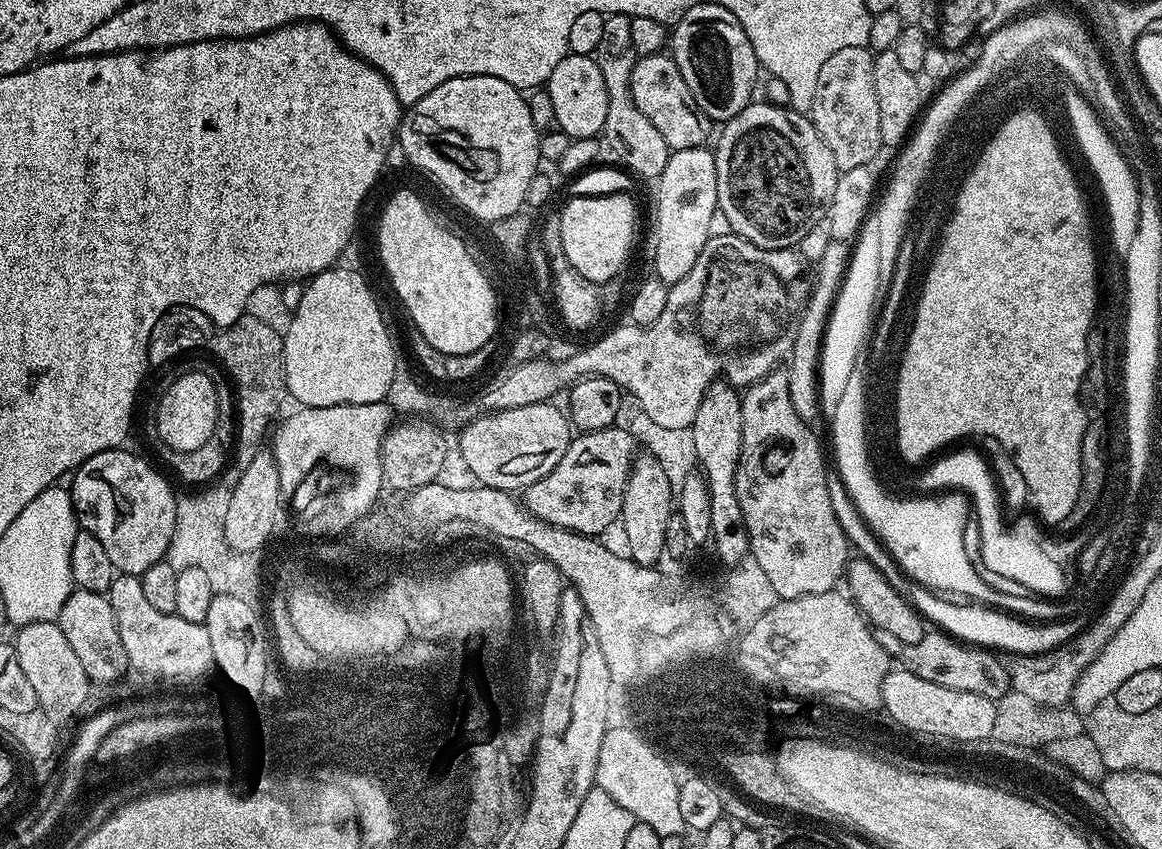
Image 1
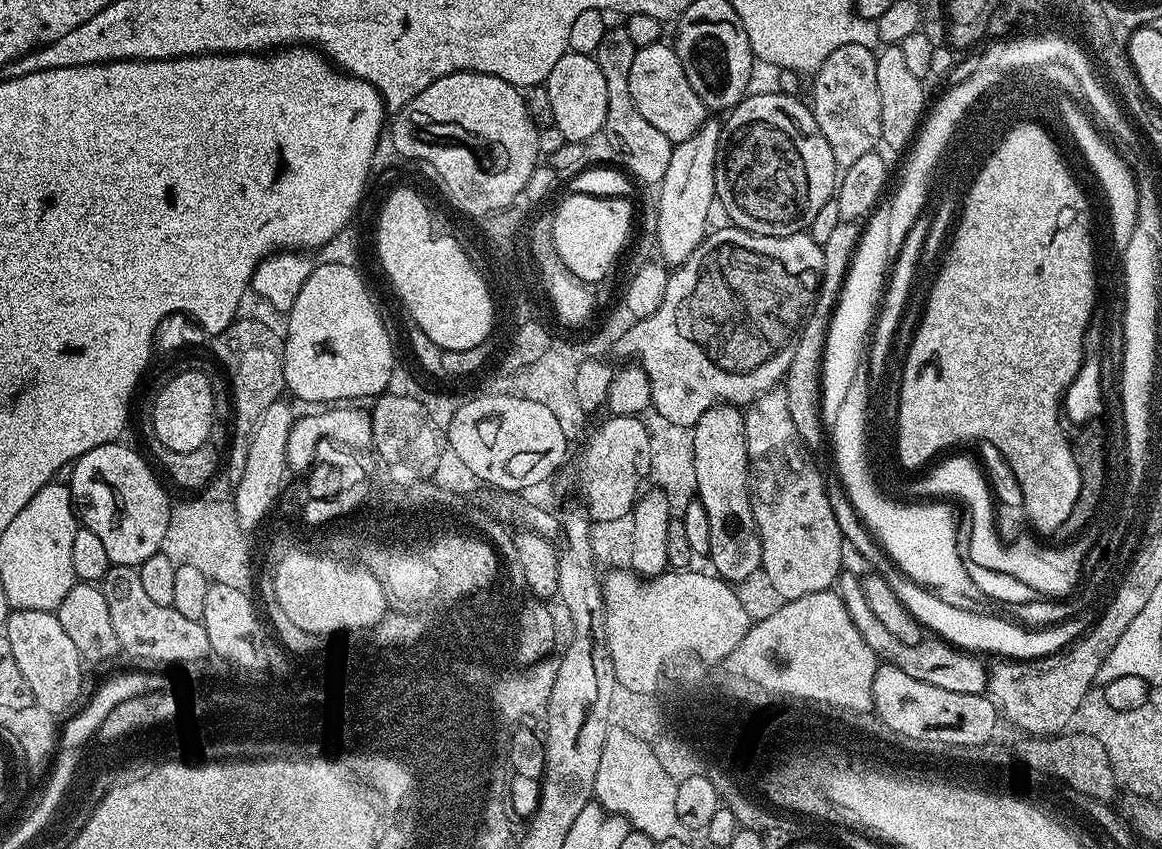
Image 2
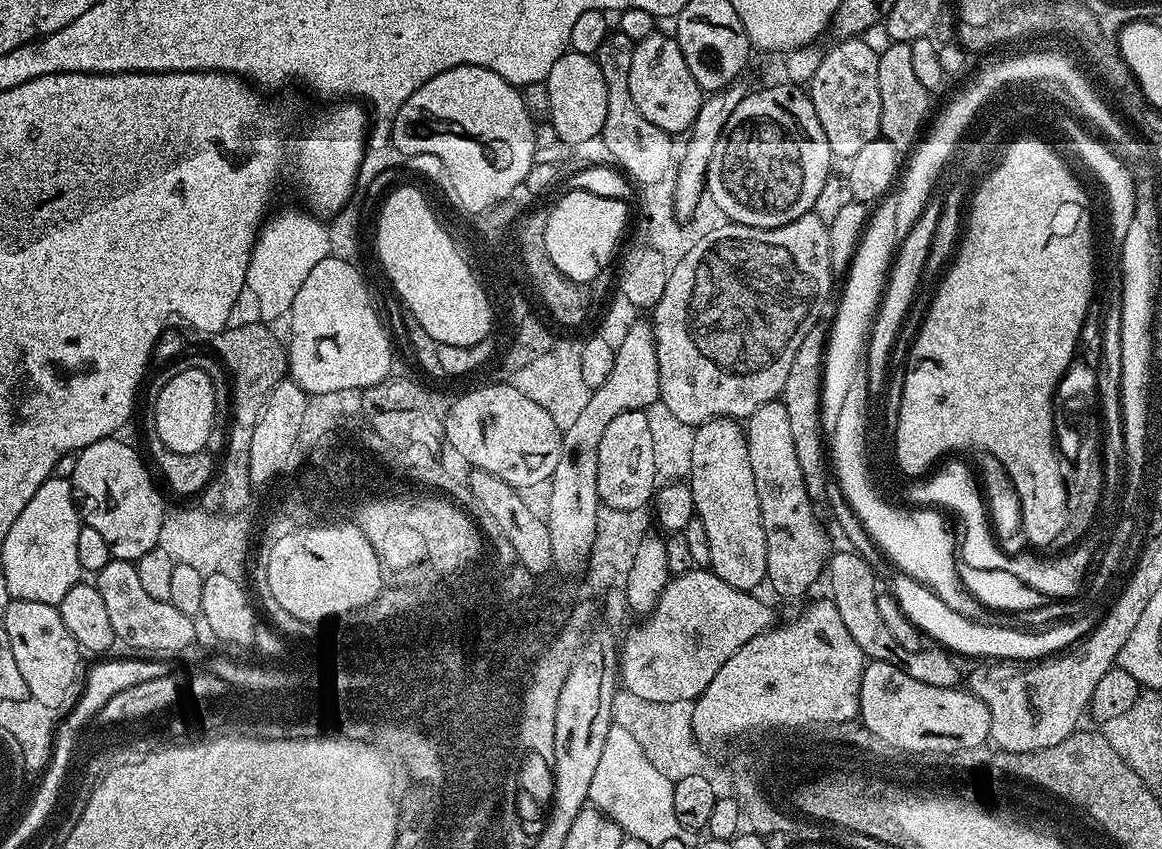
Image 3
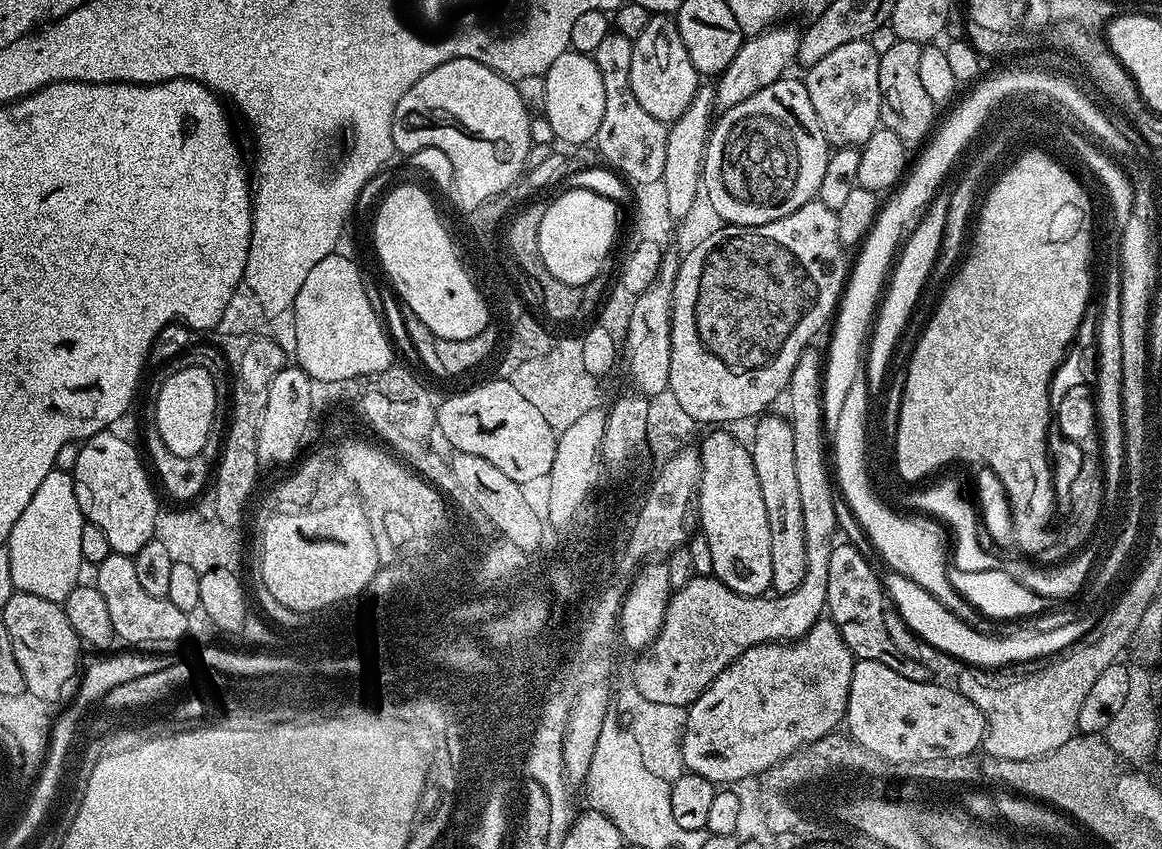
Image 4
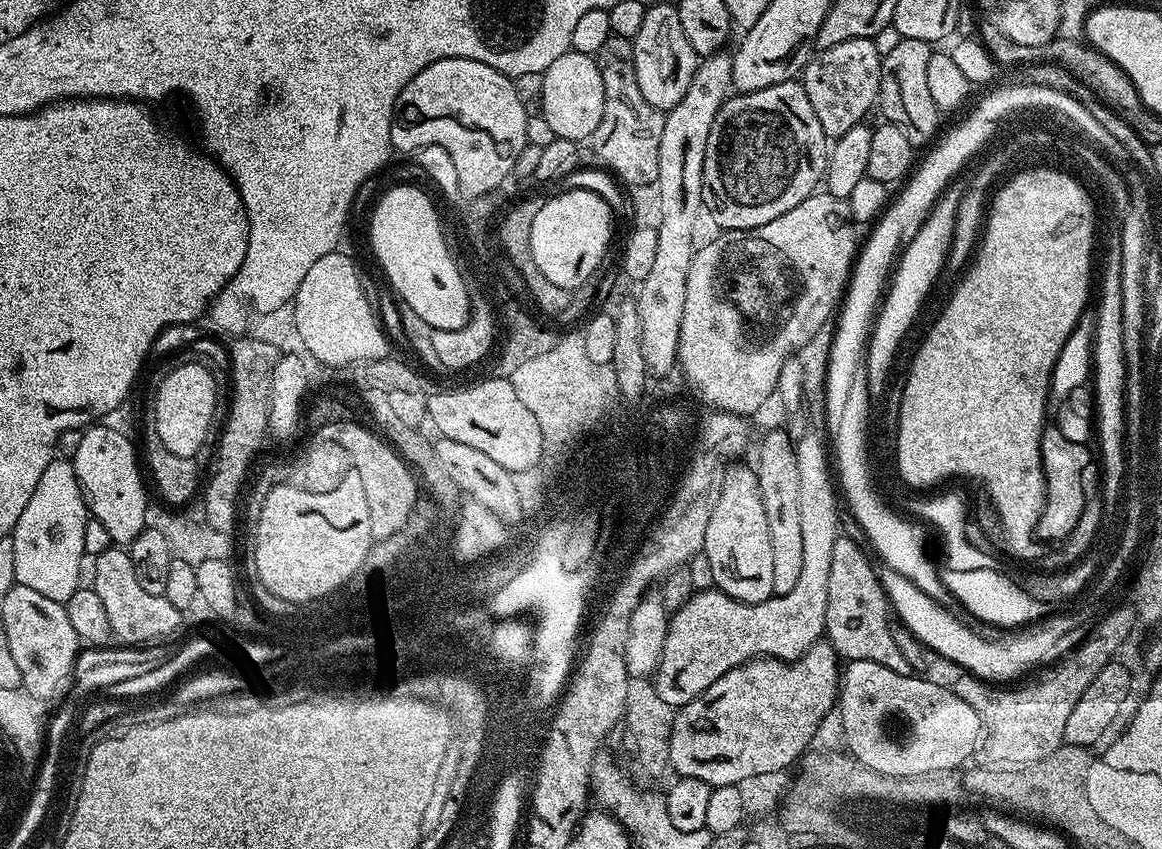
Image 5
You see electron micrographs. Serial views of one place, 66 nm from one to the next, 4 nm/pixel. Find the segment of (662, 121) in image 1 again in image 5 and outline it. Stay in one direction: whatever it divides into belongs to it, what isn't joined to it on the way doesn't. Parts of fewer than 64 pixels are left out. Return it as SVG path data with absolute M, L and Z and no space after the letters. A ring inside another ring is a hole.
M653 3L649 6L642 22L642 30L638 30L631 42L634 70L638 74L638 90L642 90L642 98L646 98L650 106L661 110L678 106L678 102L682 102L682 94L686 94L694 78L698 57L690 46L690 38L686 38L686 33L682 30L677 5Z

